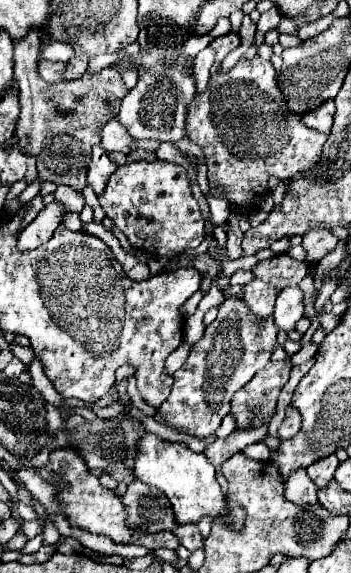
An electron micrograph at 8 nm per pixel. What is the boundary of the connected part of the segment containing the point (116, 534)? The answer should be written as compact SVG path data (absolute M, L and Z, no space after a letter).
M76 448L54 450L50 462L46 466L38 468L38 474L52 484L56 484L52 478L54 472L62 474L62 480L66 480L66 484L68 484L68 488L58 488L58 494L60 494L62 504L66 506L64 512L68 514L68 520L72 526L78 526L82 530L90 530L92 534L104 534L104 536L112 538L112 542L116 542L116 544L136 544L136 546L146 546L150 550L180 546L180 540L174 532L162 530L162 532L150 534L150 532L142 532L138 528L126 528L126 508L122 504L122 496L116 494L116 490L102 488L98 478L92 472L88 472L86 462L82 460L82 456L78 456Z

